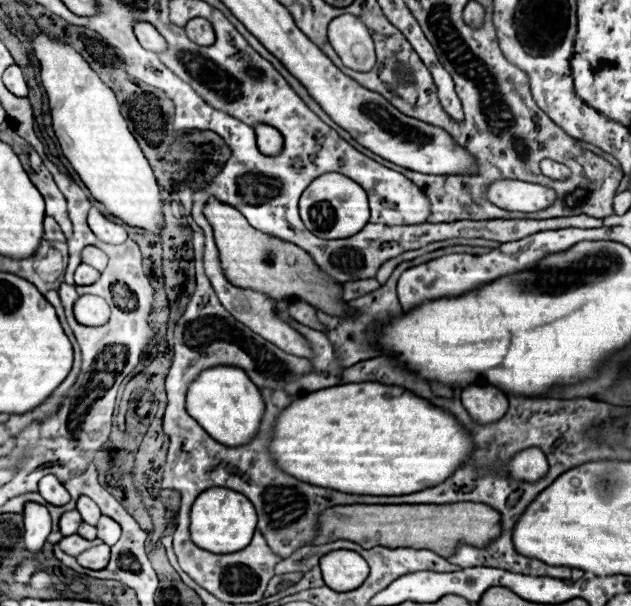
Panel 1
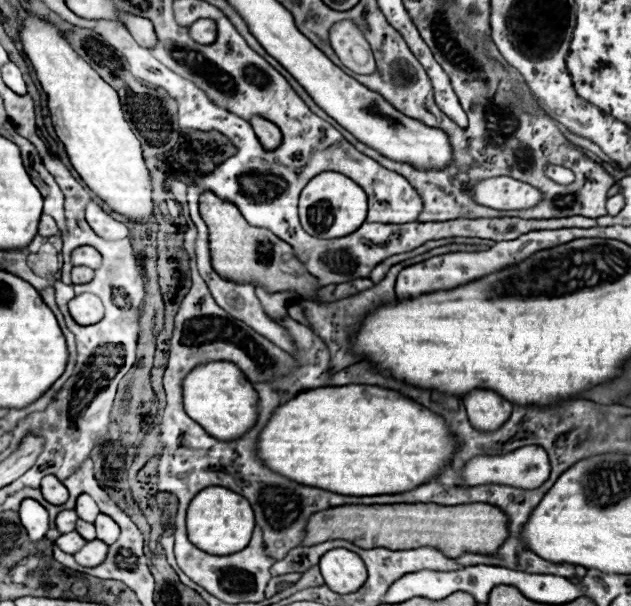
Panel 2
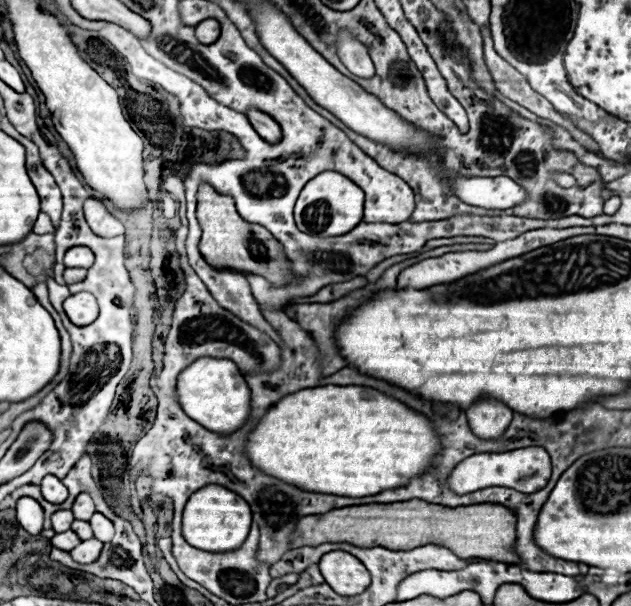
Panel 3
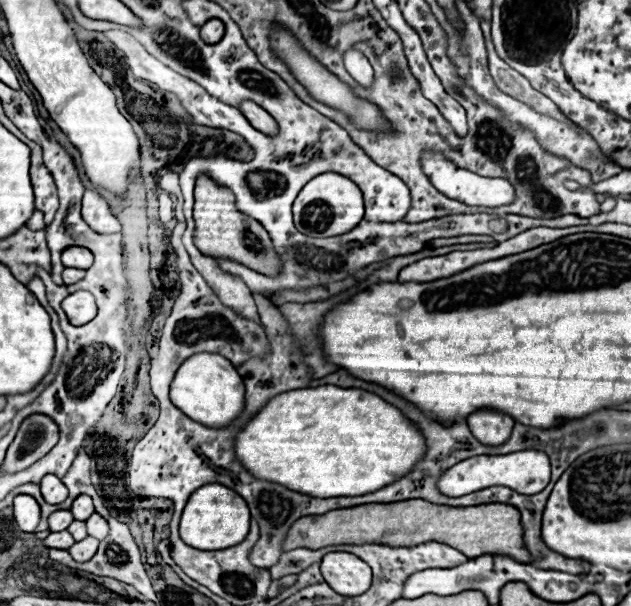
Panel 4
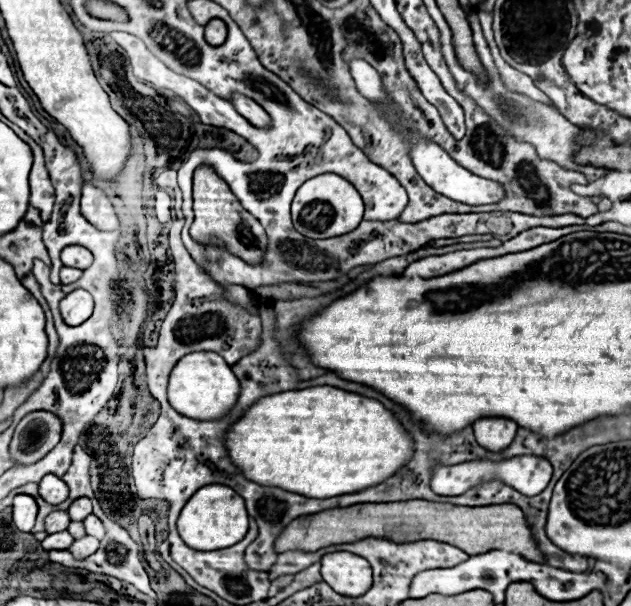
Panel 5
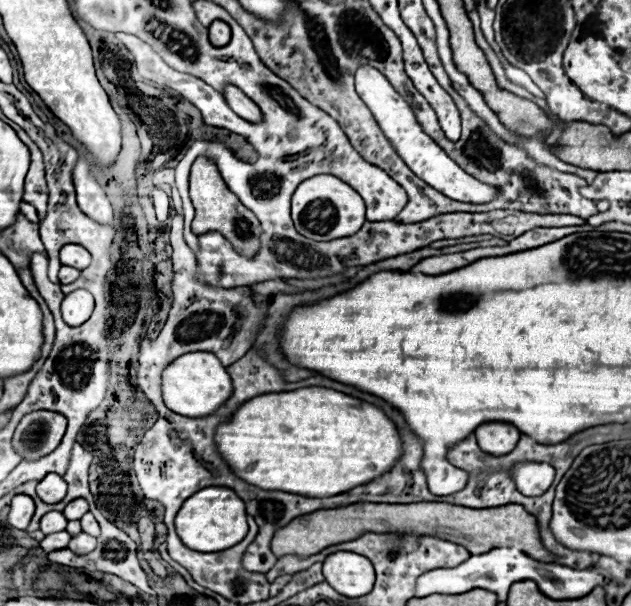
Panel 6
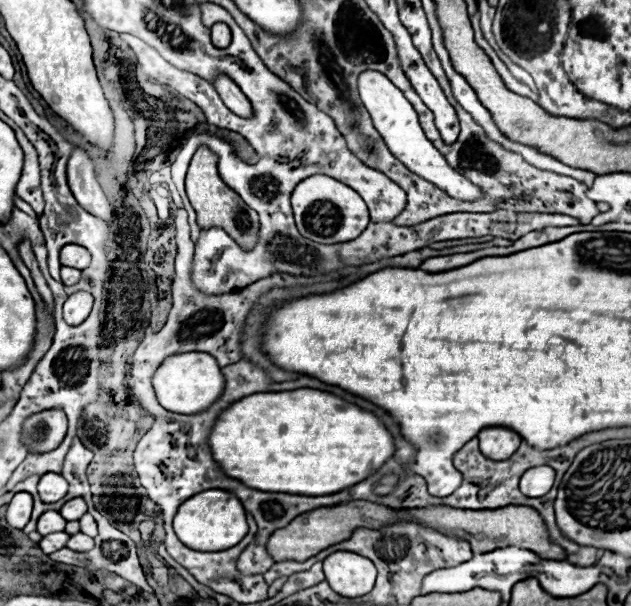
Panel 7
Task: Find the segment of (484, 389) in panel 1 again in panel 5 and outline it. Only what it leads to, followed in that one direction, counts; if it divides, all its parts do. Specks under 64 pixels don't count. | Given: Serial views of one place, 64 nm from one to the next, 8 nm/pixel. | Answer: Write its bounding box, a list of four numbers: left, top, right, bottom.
[472,418,518,452]

